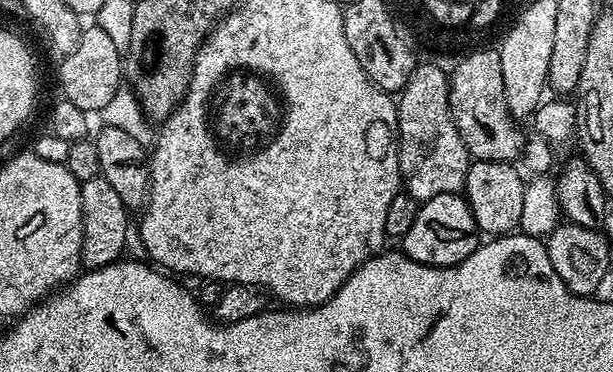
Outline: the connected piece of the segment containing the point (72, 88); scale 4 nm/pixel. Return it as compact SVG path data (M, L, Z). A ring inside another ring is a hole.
M97 23L83 28L80 43L71 53L61 58L62 66L58 69L58 81L62 84L61 96L70 100L87 115L97 114L104 107L108 107L112 95L124 81L124 53L112 43L107 33Z

